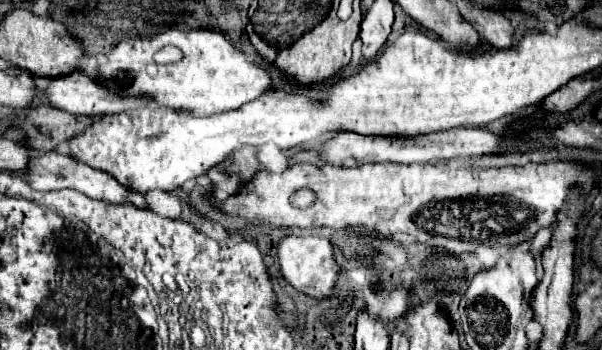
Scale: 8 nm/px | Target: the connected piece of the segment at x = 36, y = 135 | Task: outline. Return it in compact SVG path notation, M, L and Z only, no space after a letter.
M41 104L29 110L27 120L19 120L19 126L29 134L29 146L37 152L51 152L57 144L67 142L79 130L91 124L89 116L71 114L49 104Z

